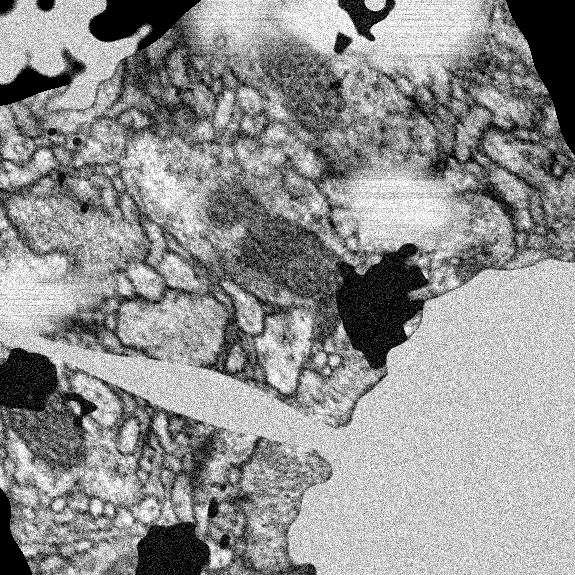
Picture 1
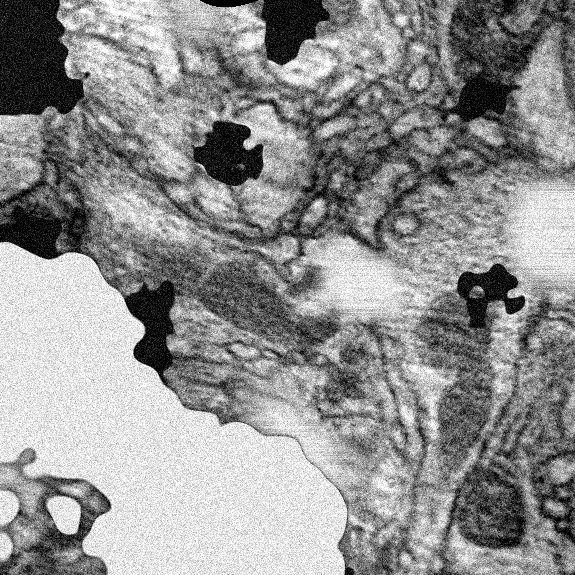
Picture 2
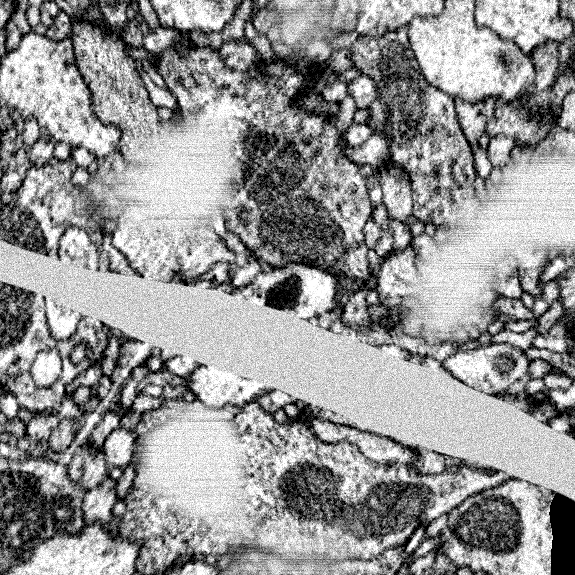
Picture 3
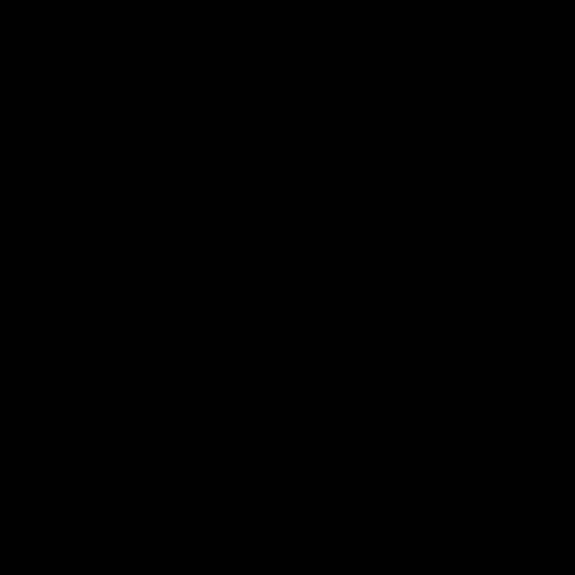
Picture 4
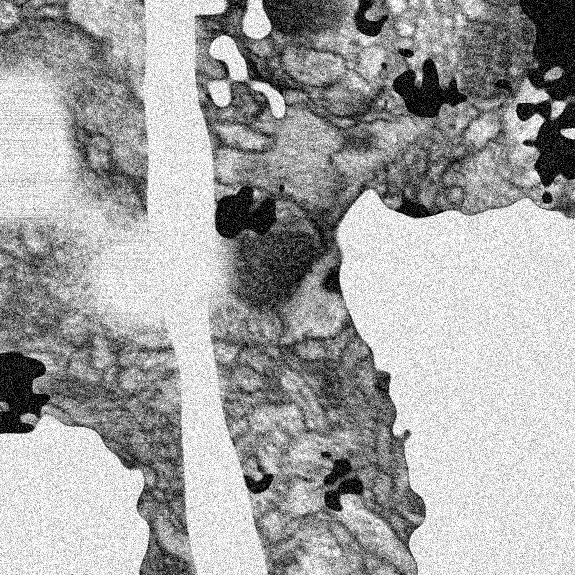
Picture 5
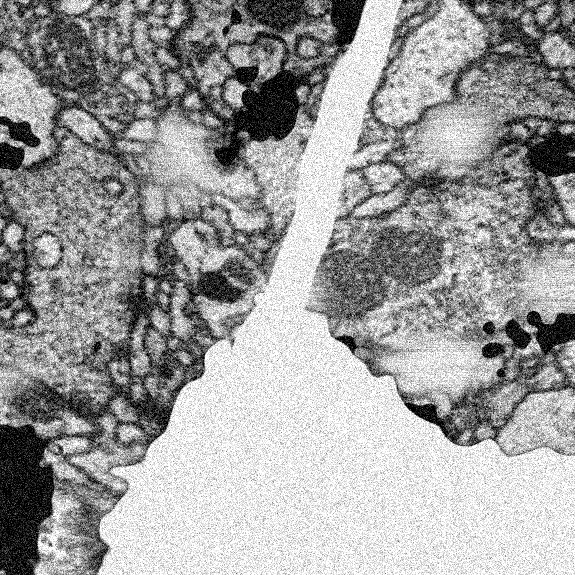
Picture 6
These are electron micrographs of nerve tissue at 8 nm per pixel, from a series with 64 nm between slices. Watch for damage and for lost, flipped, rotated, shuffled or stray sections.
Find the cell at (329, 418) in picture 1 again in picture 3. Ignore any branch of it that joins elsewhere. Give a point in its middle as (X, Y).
(268, 484)

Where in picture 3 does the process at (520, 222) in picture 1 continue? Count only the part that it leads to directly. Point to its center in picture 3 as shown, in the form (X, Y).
(508, 310)

